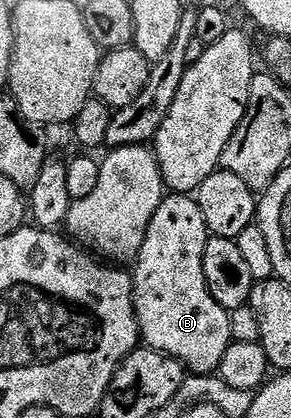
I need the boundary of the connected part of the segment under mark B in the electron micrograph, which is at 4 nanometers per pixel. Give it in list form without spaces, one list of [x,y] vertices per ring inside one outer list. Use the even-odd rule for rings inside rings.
[[[166,195],[156,215],[152,215],[148,235],[140,247],[138,260],[132,265],[134,314],[138,316],[141,340],[149,348],[181,361],[191,374],[213,374],[231,343],[229,312],[216,303],[216,299],[212,299],[204,279],[204,247],[207,240],[208,230],[197,200],[190,195]]]

